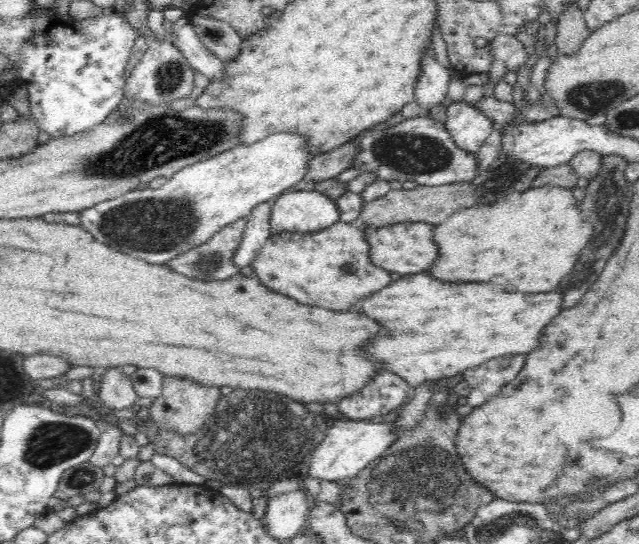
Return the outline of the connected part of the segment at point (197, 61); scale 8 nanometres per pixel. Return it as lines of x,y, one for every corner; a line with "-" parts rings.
182,16
173,22
173,32
168,34
167,40
183,54
193,70
207,76
211,81
225,79
225,63
204,46
188,16

